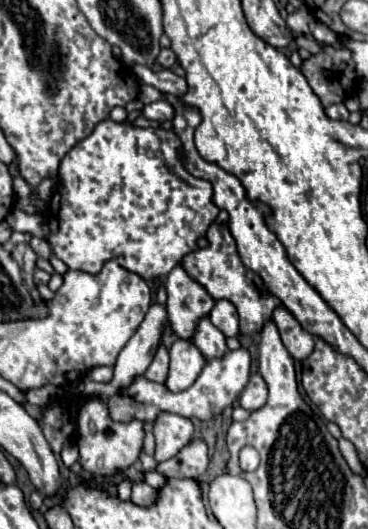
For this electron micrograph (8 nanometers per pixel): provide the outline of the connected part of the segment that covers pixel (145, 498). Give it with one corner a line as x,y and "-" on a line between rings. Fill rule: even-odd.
134,482
132,486
132,498
134,504
152,504
152,500
156,500
156,490
152,486
148,486
146,482

